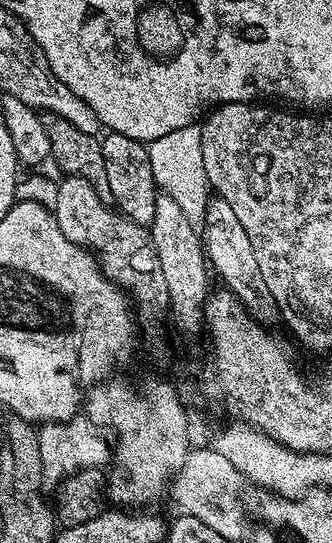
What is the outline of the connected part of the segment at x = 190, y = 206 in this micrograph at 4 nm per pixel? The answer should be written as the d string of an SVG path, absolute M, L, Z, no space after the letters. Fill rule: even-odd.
M189 124L164 138L149 141L152 174L159 189L168 198L173 198L180 205L180 210L188 216L188 222L201 225L206 218L206 207L212 199L212 189L208 174L204 174L204 150L202 149L202 129L198 124Z

